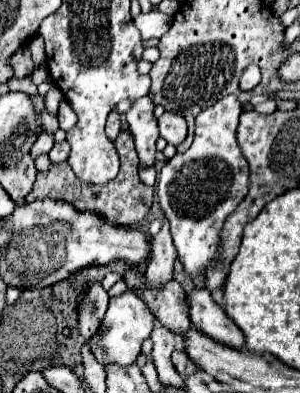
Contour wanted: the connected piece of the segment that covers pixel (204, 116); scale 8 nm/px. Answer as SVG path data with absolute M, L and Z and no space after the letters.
M232 95L222 97L220 101L216 101L216 105L204 109L196 117L196 137L190 149L168 159L158 175L156 195L160 201L160 209L170 223L178 259L182 261L184 271L190 277L200 275L216 265L222 245L220 229L232 215L232 211L236 211L238 195L240 199L244 199L244 195L248 193L250 169L236 141L240 113L242 105Z

